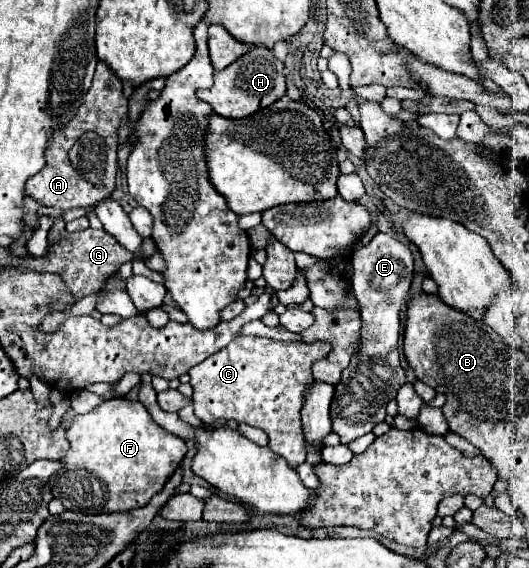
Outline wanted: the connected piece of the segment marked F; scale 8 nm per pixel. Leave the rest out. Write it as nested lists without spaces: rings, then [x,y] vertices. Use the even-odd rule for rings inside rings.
[[[108,399],[96,411],[90,411],[86,415],[76,415],[66,435],[70,441],[70,451],[64,457],[64,467],[50,479],[50,489],[54,497],[64,503],[66,509],[78,513],[80,511],[122,513],[136,507],[144,507],[158,491],[164,489],[168,477],[180,467],[188,451],[184,439],[158,427],[140,401],[128,401],[128,399]]]

